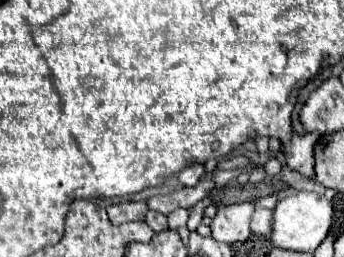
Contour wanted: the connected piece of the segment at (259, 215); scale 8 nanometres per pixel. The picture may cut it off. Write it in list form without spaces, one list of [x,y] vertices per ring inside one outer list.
[[[256,209],[252,215],[252,221],[250,221],[252,233],[268,237],[270,235],[270,215],[272,215],[270,209]]]

